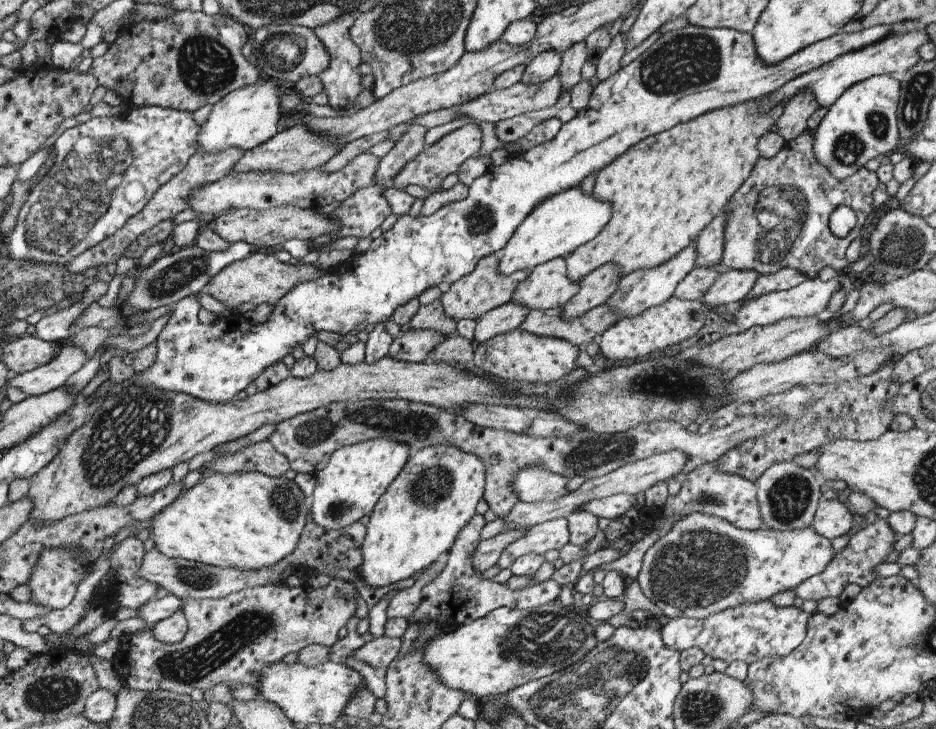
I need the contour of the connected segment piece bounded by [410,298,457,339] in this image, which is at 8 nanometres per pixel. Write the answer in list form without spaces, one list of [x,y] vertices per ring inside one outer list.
[[[440,298],[435,299],[428,305],[420,305],[418,312],[410,320],[412,330],[434,330],[440,332],[440,336],[448,337],[457,334],[456,323],[453,318],[448,318],[444,314]]]

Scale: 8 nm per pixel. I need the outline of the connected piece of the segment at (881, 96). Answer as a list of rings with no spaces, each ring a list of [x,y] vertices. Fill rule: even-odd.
[[[895,75],[868,77],[853,84],[832,106],[813,132],[815,157],[838,179],[852,176],[872,158],[881,158],[898,150],[898,104],[901,81]]]

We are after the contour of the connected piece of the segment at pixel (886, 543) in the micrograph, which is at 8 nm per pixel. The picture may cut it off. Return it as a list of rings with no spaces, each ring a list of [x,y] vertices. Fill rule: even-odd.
[[[879,519],[874,524],[862,524],[854,532],[851,532],[848,544],[838,551],[828,566],[820,574],[805,580],[796,588],[796,594],[803,600],[822,600],[826,597],[843,598],[843,590],[848,584],[858,584],[858,586],[868,586],[874,579],[873,566],[884,562],[886,556],[893,551],[893,542],[896,533],[884,519]]]

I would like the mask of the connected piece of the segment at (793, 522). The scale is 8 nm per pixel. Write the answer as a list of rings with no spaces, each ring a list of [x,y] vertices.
[[[794,461],[776,462],[755,481],[759,511],[766,528],[777,531],[805,529],[813,523],[820,499],[822,484],[816,481],[814,469],[805,469]]]

